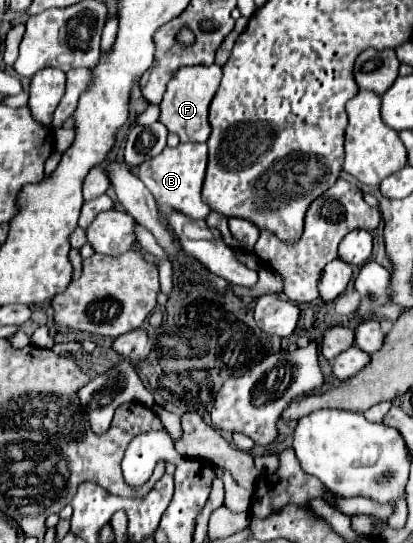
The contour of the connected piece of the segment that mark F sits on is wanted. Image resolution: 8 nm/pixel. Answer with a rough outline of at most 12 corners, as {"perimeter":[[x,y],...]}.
{"perimeter":[[180,67],[160,123],[182,143],[210,135],[208,107],[222,67]]}

